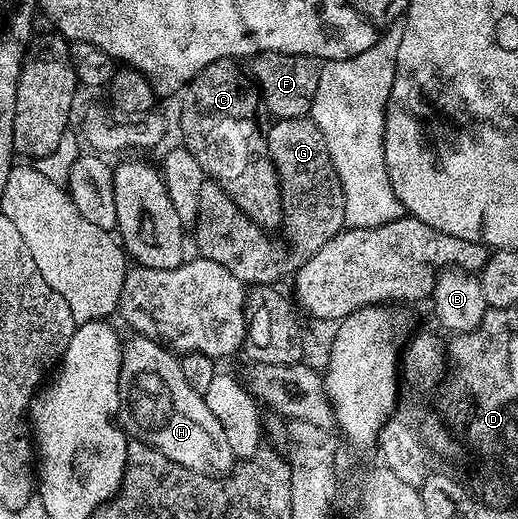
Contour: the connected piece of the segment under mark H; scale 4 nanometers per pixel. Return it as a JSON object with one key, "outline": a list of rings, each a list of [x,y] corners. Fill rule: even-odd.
{"outline":[[[133,335],[130,338],[130,341],[128,338],[124,342],[121,351],[121,378],[119,379],[121,407],[116,415],[121,428],[132,440],[142,441],[155,447],[160,453],[167,455],[167,459],[188,469],[194,469],[204,477],[220,479],[232,473],[235,468],[235,458],[231,451],[231,443],[227,443],[227,435],[223,432],[219,419],[211,415],[211,407],[207,407],[204,396],[187,384],[180,360],[161,342],[152,341],[150,337]]]}

